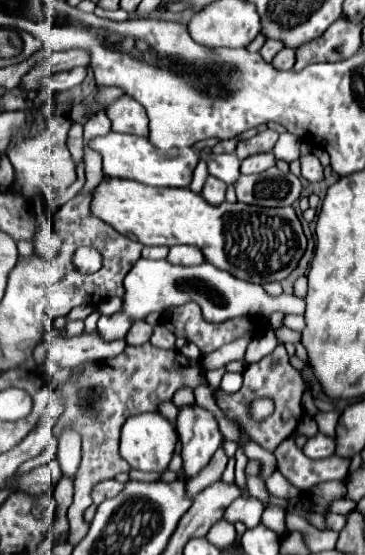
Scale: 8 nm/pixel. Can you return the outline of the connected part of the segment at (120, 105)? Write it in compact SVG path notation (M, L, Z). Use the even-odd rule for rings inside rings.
M124 95L106 109L112 119L112 129L116 133L130 133L138 137L148 137L148 115L144 107L132 97Z

